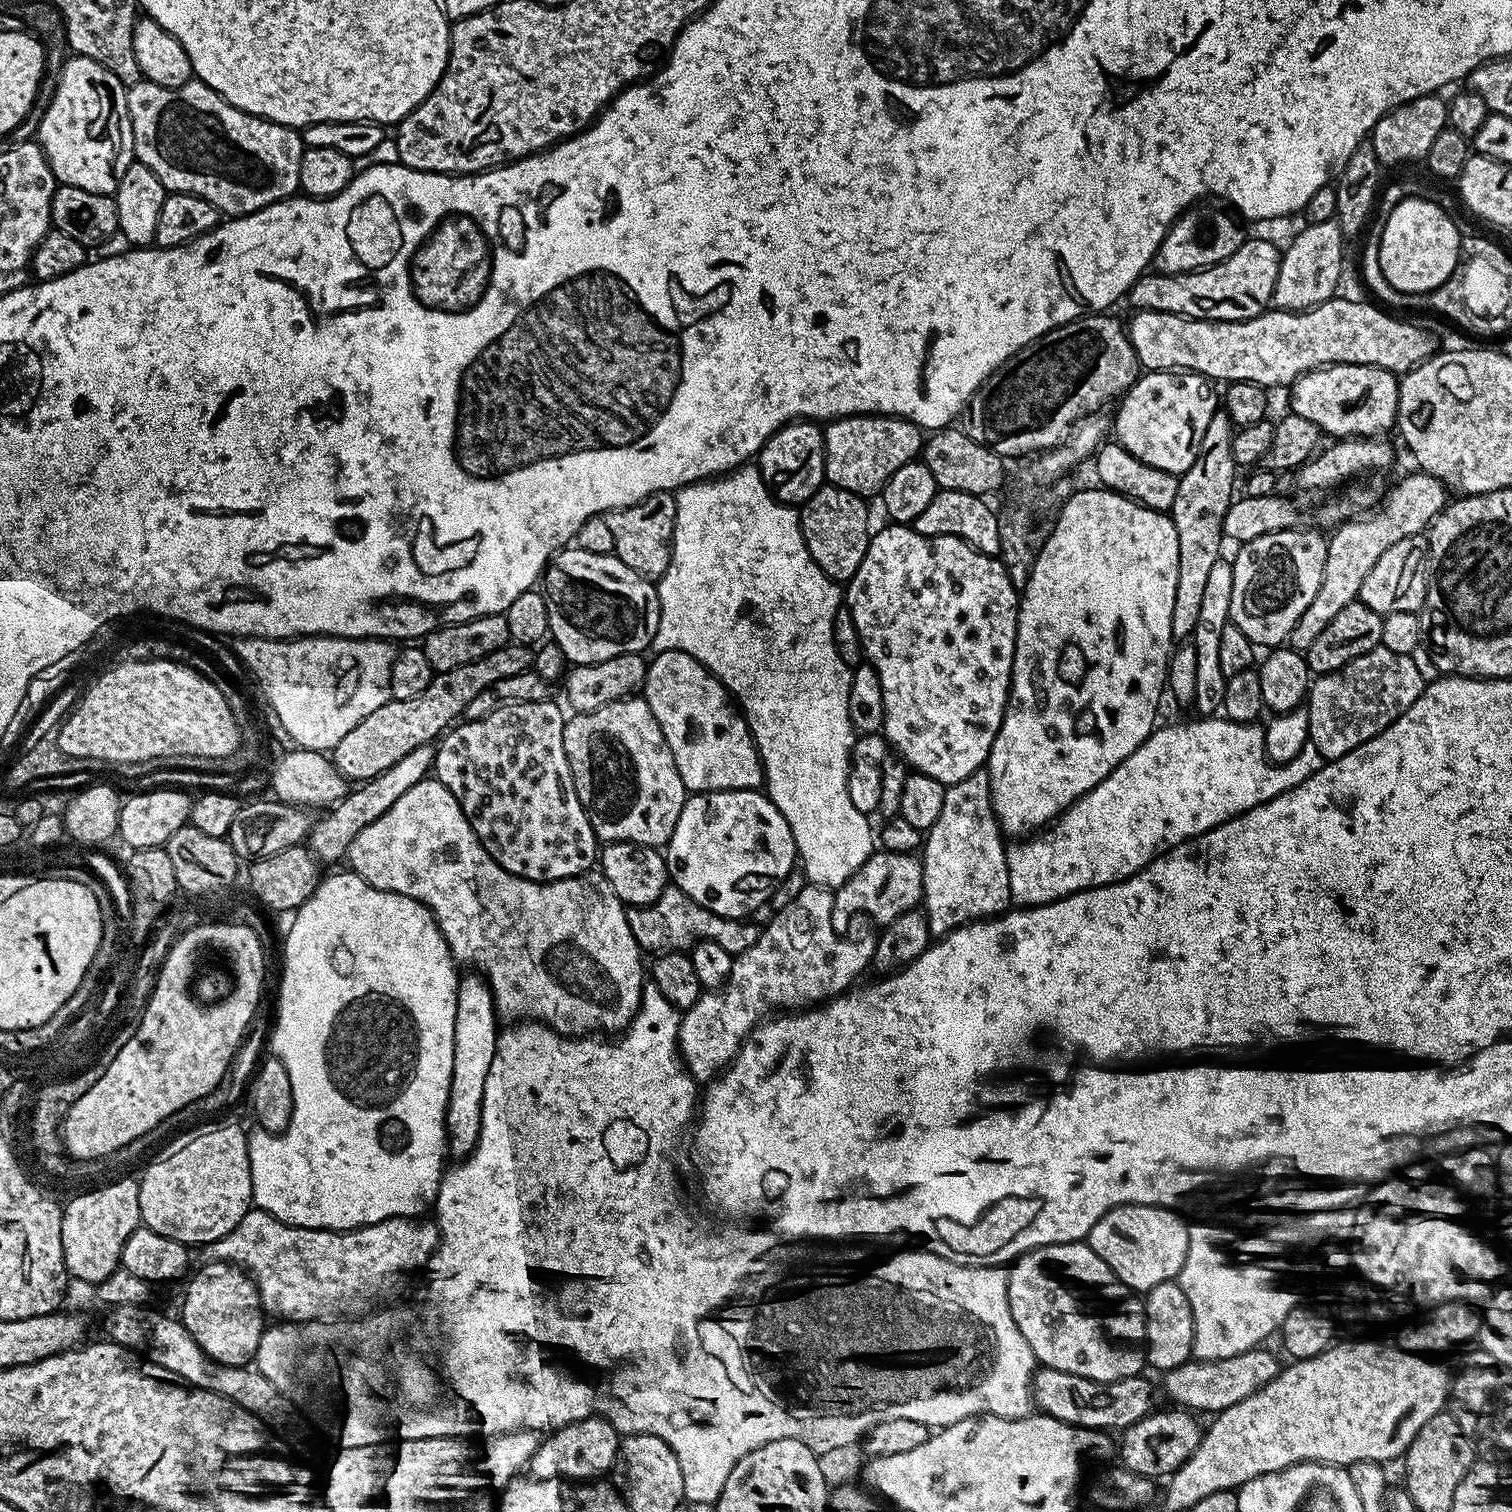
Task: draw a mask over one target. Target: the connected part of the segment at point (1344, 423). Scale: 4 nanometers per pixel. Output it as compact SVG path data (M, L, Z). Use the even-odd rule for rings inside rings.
M1330 364L1299 376L1290 386L1291 411L1307 418L1332 438L1383 437L1396 428L1398 390L1397 373L1387 372L1378 366L1357 364Z

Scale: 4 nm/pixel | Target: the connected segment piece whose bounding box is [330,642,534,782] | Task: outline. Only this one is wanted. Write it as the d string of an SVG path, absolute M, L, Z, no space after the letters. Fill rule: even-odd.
M509 642L494 650L494 654L486 654L486 658L466 662L466 666L454 666L454 670L435 673L430 686L426 686L422 694L405 700L390 698L378 706L374 714L366 714L366 718L362 718L362 722L358 722L358 726L348 731L342 742L332 748L331 762L349 782L373 780L378 774L390 770L394 762L406 758L410 750L432 744L441 733L453 727L463 717L466 706L478 698L478 694L493 691L498 682L529 671L533 664L534 652L531 647Z

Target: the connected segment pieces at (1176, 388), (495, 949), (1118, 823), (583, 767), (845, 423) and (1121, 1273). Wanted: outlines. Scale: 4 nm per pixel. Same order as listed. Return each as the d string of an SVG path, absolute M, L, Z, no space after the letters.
M1148 370L1137 379L1136 383L1119 397L1120 409L1116 412L1114 432L1115 443L1121 444L1134 458L1146 462L1146 466L1158 466L1158 470L1182 474L1194 466L1202 434L1210 426L1210 418L1218 410L1218 396L1212 393L1213 385L1197 372L1183 370Z
M425 778L422 782L410 786L410 790L406 790L406 794L402 794L402 798L398 798L398 802L394 802L394 806L390 806L390 810L386 810L386 814L382 814L382 818L370 822L370 826L366 826L362 830L362 834L358 834L358 838L354 838L346 860L347 863L352 863L349 864L351 871L356 872L366 882L370 882L370 886L383 892L397 892L406 898L414 898L425 904L432 911L432 916L436 919L442 938L446 938L446 946L450 950L452 959L456 961L457 965L473 964L476 967L473 969L488 982L488 988L496 1003L497 1013L503 1019L505 1016L508 1022L527 1018L529 1021L548 1025L562 1036L579 1038L589 1034L619 1034L636 1017L636 1012L640 1009L640 996L644 992L646 983L646 964L640 961L642 949L638 946L634 934L630 934L626 905L616 897L610 882L606 882L606 878L602 874L595 874L596 876L585 874L571 876L565 880L555 880L549 884L539 884L536 880L527 880L521 876L510 874L498 862L494 862L492 855L484 849L478 834L474 834L466 814L462 814L462 806L458 806L454 794L450 794L450 790L446 790L446 786L442 786L440 780Z
M1196 718L1193 724L1172 724L1169 728L1163 728L1163 726L1157 727L1148 735L1146 742L1142 742L1142 746L1138 746L1138 750L1134 750L1134 754L1130 754L1130 758L1126 758L1110 775L1102 778L1102 782L1098 782L1098 786L1094 786L1094 790L1090 790L1081 800L1076 800L1072 803L1071 807L1051 827L1041 831L1039 834L1033 835L1031 838L1024 838L1019 842L1012 842L1007 845L1008 869L1010 870L1010 894L1012 895L1012 899L1020 906L1039 906L1049 904L1055 900L1064 900L1068 896L1073 896L1075 892L1087 892L1089 888L1101 888L1107 884L1118 884L1121 880L1129 880L1130 877L1145 868L1147 864L1151 864L1152 861L1157 860L1161 854L1169 850L1174 850L1179 844L1193 840L1195 836L1206 834L1210 830L1217 828L1219 824L1224 824L1227 820L1232 820L1235 816L1240 816L1243 812L1250 811L1254 806L1264 804L1270 798L1274 798L1286 790L1296 788L1302 781L1310 777L1311 774L1320 770L1321 766L1325 763L1324 756L1309 741L1303 747L1303 750L1299 752L1297 758L1292 759L1286 764L1273 764L1268 759L1268 755L1264 749L1263 727L1256 722L1239 724L1233 720L1223 718Z
M643 698L615 700L593 712L576 712L569 715L564 721L562 746L566 746L566 758L570 762L576 793L590 818L590 826L594 830L597 841L611 842L617 840L627 844L645 844L647 848L660 848L667 845L668 840L674 834L674 826L678 826L678 814L682 814L682 806L686 799L686 789L682 778L678 774L678 766L674 766L674 754L670 754L670 746L662 734L662 726L658 722L658 718L654 718L650 706Z
M841 416L824 428L824 479L865 498L883 493L886 482L901 466L922 452L922 432L898 416Z
M1120 1204L1102 1214L1098 1222L1094 1222L1094 1226L1088 1231L1086 1242L1127 1288L1137 1294L1147 1294L1151 1288L1162 1282L1176 1280L1186 1262L1188 1224L1180 1216L1183 1215L1179 1211L1159 1208L1157 1204Z

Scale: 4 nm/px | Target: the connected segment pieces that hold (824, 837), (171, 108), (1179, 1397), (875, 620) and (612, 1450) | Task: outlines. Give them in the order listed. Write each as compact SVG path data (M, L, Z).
M741 466L727 474L700 481L698 484L687 484L675 493L676 521L674 522L674 538L672 539L672 557L666 574L658 581L660 594L660 621L658 630L652 639L652 648L656 652L685 652L717 676L729 693L738 701L742 715L748 721L756 748L760 751L760 761L764 763L766 795L772 805L786 818L796 843L796 855L804 869L807 883L829 890L844 885L872 857L874 851L874 828L868 825L869 817L865 813L854 810L854 802L850 802L848 793L848 764L852 760L854 733L850 714L846 710L846 702L850 694L850 678L852 673L849 665L838 658L838 650L832 637L832 623L836 611L842 606L842 588L837 581L824 576L822 570L810 558L810 550L806 550L806 542L800 529L800 513L791 504L781 504L773 496L772 491L760 476L759 467Z
M141 78L127 89L135 159L150 170L169 193L189 192L206 198L225 217L245 216L300 192L300 167L305 143L301 133L262 116L251 116L226 102L198 79L177 88L158 86Z
M1264 1346L1251 1348L1242 1354L1234 1354L1234 1358L1221 1360L1193 1358L1187 1364L1163 1373L1164 1392L1176 1403L1173 1405L1196 1414L1225 1412L1230 1406L1238 1406L1238 1402L1250 1398L1250 1394L1262 1390L1262 1386L1274 1382L1274 1378L1280 1373L1281 1361L1276 1361L1275 1354L1266 1349Z
M895 522L887 525L881 532L871 533L866 558L862 558L862 566L846 584L846 606L854 618L854 626L858 626L860 647L867 663L878 670L878 678L882 678L882 698L886 702L883 735L894 749L895 755L908 765L909 769L926 774L930 778L938 778L938 782L950 785L962 782L962 778L970 778L970 774L981 771L987 765L988 755L994 746L994 738L1002 726L1004 712L1008 709L1008 691L1012 689L1012 663L1016 649L1016 627L1020 613L1021 593L1010 582L1003 562L994 556L987 556L972 548L965 540L957 536L923 536L906 524Z
M587 1416L547 1433L528 1463L527 1471L534 1480L599 1481L616 1467L621 1439L621 1433L605 1416Z

